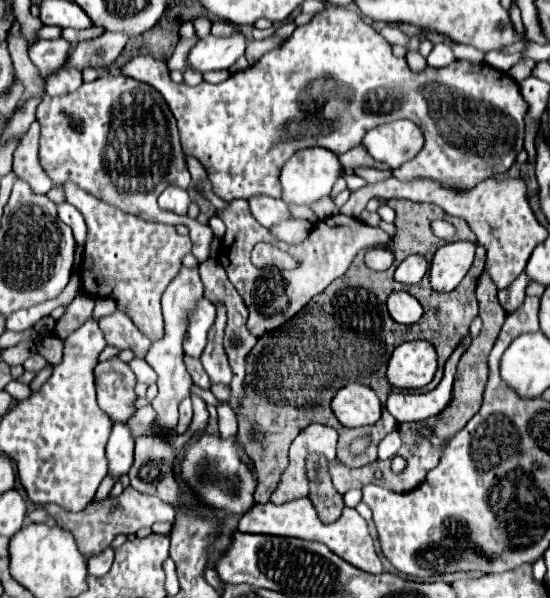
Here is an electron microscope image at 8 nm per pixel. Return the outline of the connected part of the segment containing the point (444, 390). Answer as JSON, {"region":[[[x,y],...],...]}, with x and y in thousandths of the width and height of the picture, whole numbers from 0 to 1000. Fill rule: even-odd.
{"region":[[[833,585],[815,599],[807,612],[807,627],[802,639],[782,656],[716,656],[705,662],[702,682],[720,699],[722,706],[764,706],[782,696],[793,696],[804,689],[807,677],[815,677],[822,667],[824,640],[833,609]]]}

